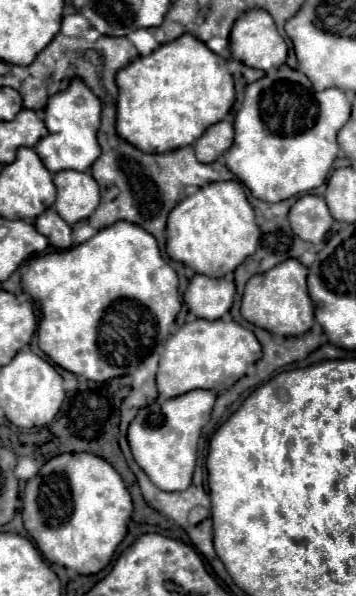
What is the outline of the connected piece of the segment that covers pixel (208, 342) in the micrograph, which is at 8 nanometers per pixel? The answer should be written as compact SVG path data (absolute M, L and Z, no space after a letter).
M194 320L184 324L164 344L160 368L156 374L158 392L164 398L174 398L196 388L222 392L232 388L250 364L262 358L262 346L256 336L234 320Z

